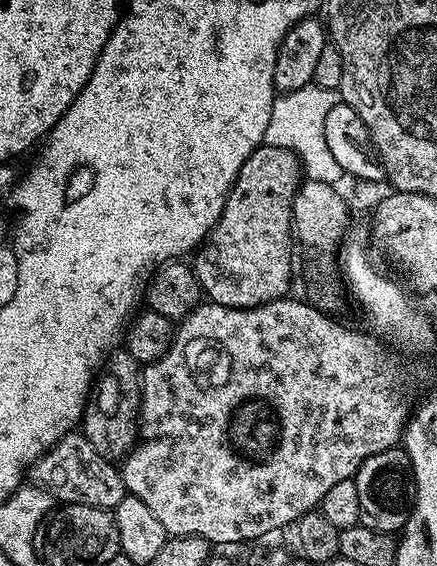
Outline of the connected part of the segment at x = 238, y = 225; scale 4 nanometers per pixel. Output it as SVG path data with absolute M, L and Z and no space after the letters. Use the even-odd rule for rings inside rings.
M262 145L243 161L219 221L191 259L208 302L224 307L258 307L290 294L295 249L292 202L302 180L302 161L285 148Z

